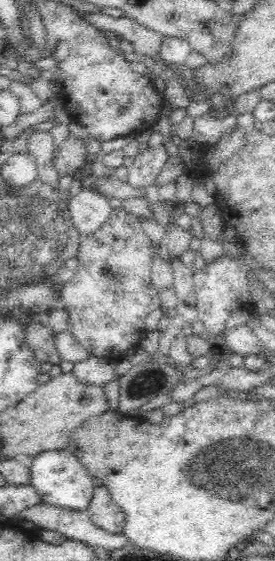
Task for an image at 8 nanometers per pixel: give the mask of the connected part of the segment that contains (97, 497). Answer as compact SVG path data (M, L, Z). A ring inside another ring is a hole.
M105 486L94 489L86 512L90 521L107 533L122 533L125 523L123 510L112 500L111 494Z

